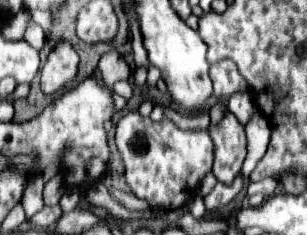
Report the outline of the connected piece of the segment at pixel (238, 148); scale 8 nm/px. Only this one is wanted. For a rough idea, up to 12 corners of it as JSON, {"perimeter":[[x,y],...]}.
{"perimeter":[[231,112],[207,132],[213,176],[231,184],[247,154],[245,128]]}

